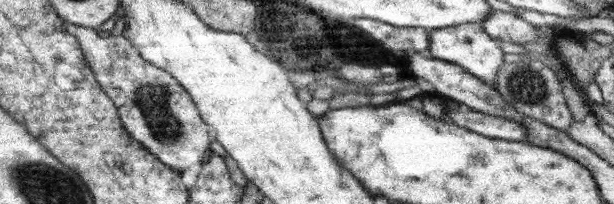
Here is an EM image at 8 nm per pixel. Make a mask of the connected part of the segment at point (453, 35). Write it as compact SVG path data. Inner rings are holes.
M481 24L433 29L429 33L428 55L438 60L461 65L463 69L467 69L469 73L475 75L477 79L485 81L487 85L495 84L495 77L504 63L504 53L505 51L499 46L498 40L493 38Z

